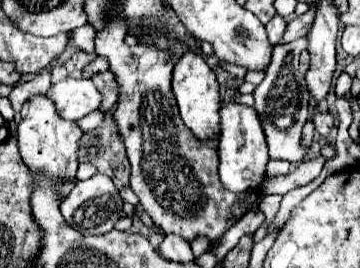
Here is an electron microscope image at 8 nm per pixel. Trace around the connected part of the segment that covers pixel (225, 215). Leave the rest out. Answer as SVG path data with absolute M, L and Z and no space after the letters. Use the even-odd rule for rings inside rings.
M111 17L97 33L95 51L105 55L119 81L121 95L113 113L119 123L123 143L131 161L131 189L155 225L165 233L179 233L185 241L199 235L209 241L219 239L237 219L231 213L235 203L247 201L259 189L243 193L227 191L217 175L217 139L197 139L179 117L171 93L171 71L175 59L165 49L155 46L125 45L125 21Z

